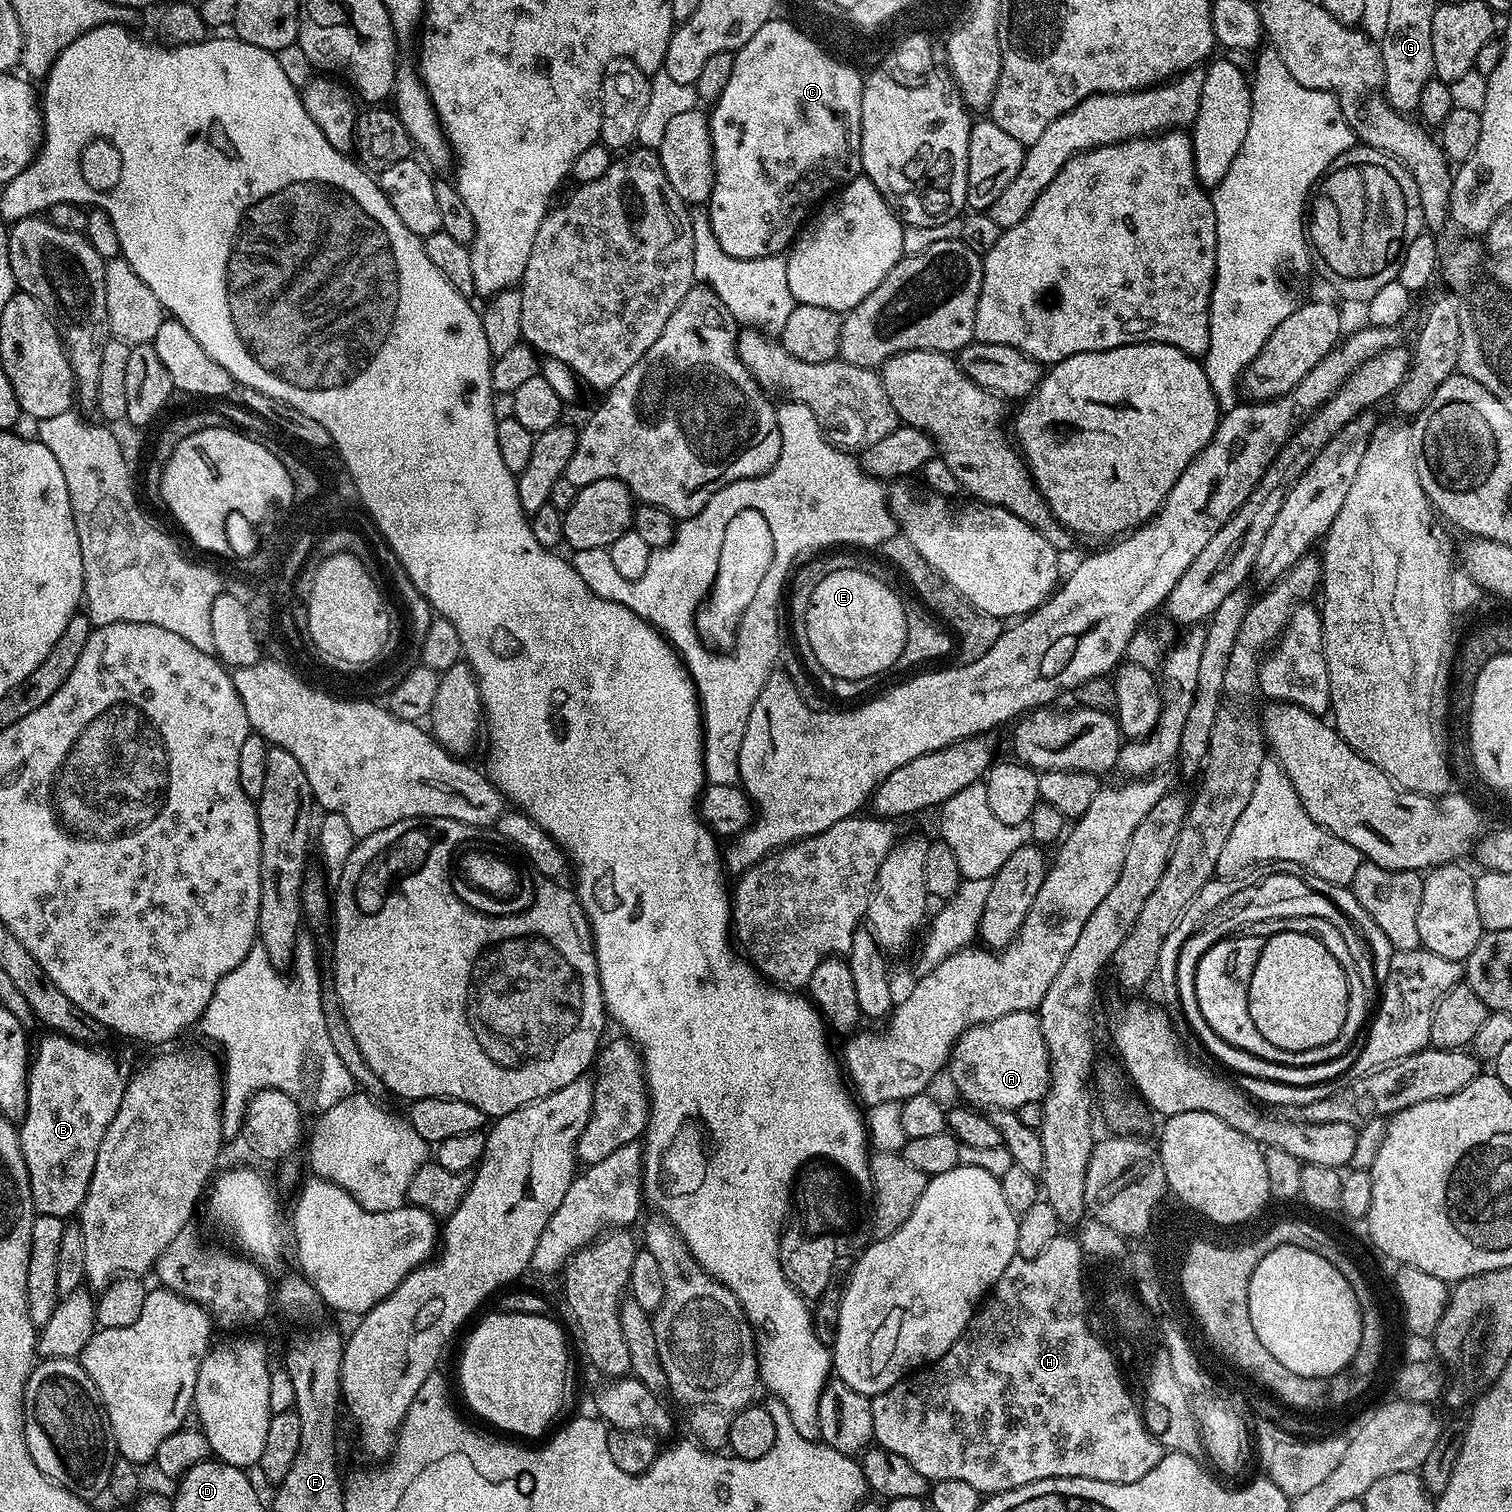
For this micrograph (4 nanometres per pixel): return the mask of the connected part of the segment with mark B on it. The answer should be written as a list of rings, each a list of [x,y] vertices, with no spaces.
[[[61,1034],[44,1035],[48,1036],[41,1038],[37,1048],[35,1045],[30,1060],[28,1110],[24,1115],[26,1122],[19,1125],[18,1131],[37,1213],[41,1216],[69,1218],[79,1213],[88,1194],[102,1138],[106,1138],[106,1130],[110,1130],[110,1122],[114,1122],[118,1106],[122,1106],[126,1075],[123,1066],[110,1053],[103,1052],[100,1046]]]

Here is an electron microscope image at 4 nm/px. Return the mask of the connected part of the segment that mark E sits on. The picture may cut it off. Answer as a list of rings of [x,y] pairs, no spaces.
[[[844,569],[823,579],[810,598],[806,611],[806,626],[809,627],[810,648],[834,678],[871,681],[872,676],[880,676],[887,668],[896,664],[896,659],[905,655],[908,647],[908,614],[906,604],[900,601],[891,583],[872,577],[862,570]]]

